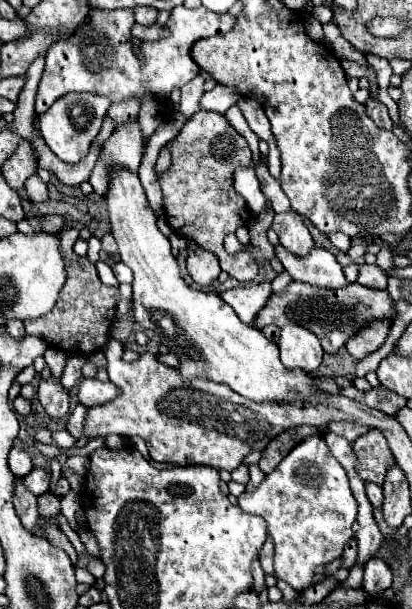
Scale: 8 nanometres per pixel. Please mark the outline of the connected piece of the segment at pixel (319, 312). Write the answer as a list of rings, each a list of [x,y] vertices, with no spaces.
[[[290,282],[290,286],[284,292],[270,296],[268,304],[258,314],[258,326],[264,328],[268,324],[276,324],[278,328],[282,328],[286,324],[300,324],[320,338],[322,348],[328,354],[336,354],[348,342],[348,338],[358,334],[358,330],[370,326],[372,320],[392,322],[394,316],[396,316],[396,306],[388,290],[366,288],[358,282],[348,284],[340,290],[326,290],[304,282]]]

